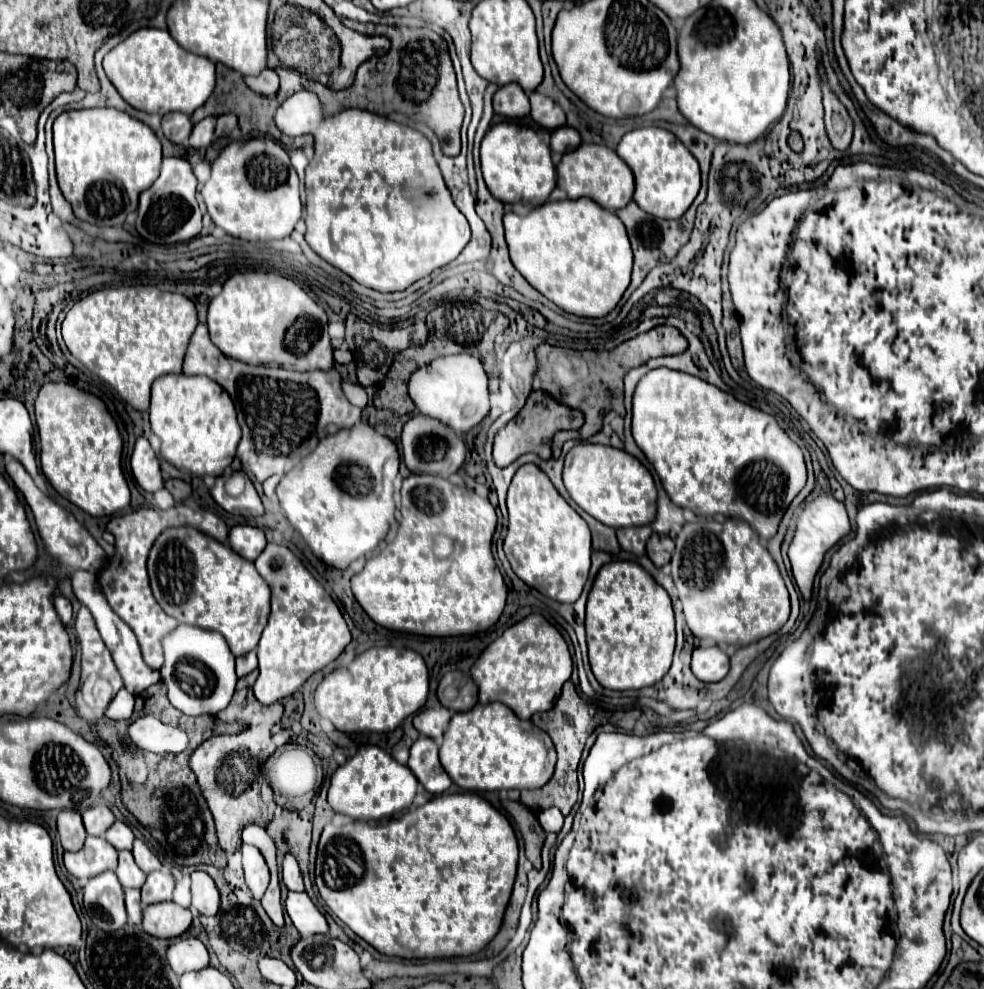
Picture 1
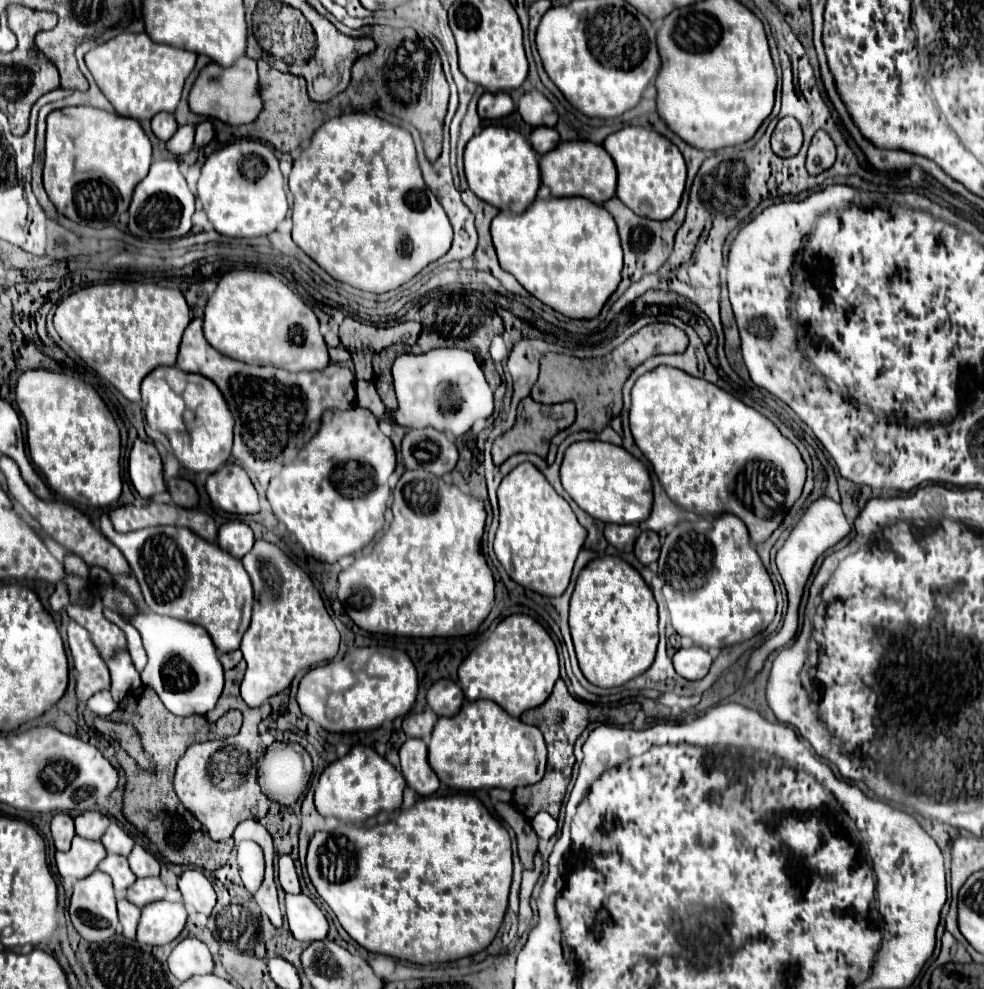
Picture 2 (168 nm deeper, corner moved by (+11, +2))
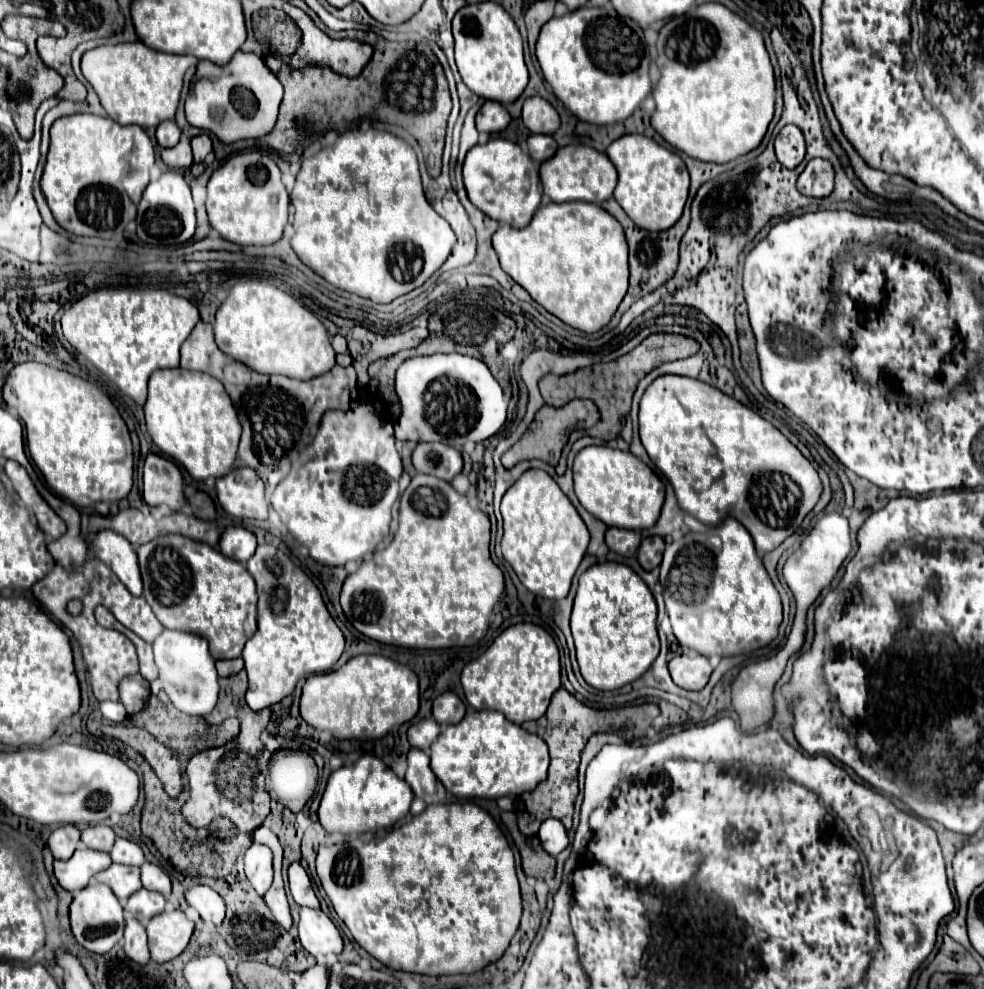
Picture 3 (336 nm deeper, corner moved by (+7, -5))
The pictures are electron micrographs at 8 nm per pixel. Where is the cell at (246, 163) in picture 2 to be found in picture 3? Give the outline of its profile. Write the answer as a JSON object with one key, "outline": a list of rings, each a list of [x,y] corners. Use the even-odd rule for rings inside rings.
{"outline":[[[247,151],[213,171],[207,183],[207,215],[211,227],[231,243],[271,245],[279,241],[289,219],[289,193],[275,161],[261,151]]]}

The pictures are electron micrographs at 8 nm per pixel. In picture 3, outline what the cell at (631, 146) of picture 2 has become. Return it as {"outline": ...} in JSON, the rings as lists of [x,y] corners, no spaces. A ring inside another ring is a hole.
{"outline":[[[623,135],[607,147],[607,157],[619,173],[613,197],[635,225],[647,231],[665,231],[679,221],[689,193],[689,173],[679,155],[645,135]]]}

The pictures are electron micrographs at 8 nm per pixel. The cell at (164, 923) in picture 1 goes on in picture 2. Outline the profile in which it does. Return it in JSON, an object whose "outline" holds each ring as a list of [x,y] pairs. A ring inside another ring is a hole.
{"outline":[[[159,900],[151,902],[141,910],[141,920],[137,926],[137,942],[161,946],[175,940],[187,920],[187,910],[183,904]]]}

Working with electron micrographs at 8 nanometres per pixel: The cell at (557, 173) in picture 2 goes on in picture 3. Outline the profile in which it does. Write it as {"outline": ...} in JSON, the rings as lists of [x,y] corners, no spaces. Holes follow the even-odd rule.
{"outline":[[[585,145],[559,147],[559,151],[551,159],[547,159],[547,163],[541,165],[539,175],[541,175],[543,193],[549,195],[553,203],[587,201],[587,203],[601,205],[605,199],[613,195],[613,189],[617,185],[617,171],[609,161],[609,157]]]}

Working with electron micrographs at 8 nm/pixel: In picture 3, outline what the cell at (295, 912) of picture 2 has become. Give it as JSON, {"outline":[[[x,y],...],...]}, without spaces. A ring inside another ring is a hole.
{"outline":[[[301,909],[299,941],[303,949],[317,959],[327,955],[339,955],[343,951],[343,939],[339,929],[321,909]]]}

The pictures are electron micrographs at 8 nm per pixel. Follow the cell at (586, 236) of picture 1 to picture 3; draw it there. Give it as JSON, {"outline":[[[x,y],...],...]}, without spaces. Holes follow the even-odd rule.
{"outline":[[[571,201],[539,207],[525,229],[501,225],[493,235],[501,269],[541,307],[585,333],[605,327],[627,293],[627,241],[617,219],[599,205]]]}

